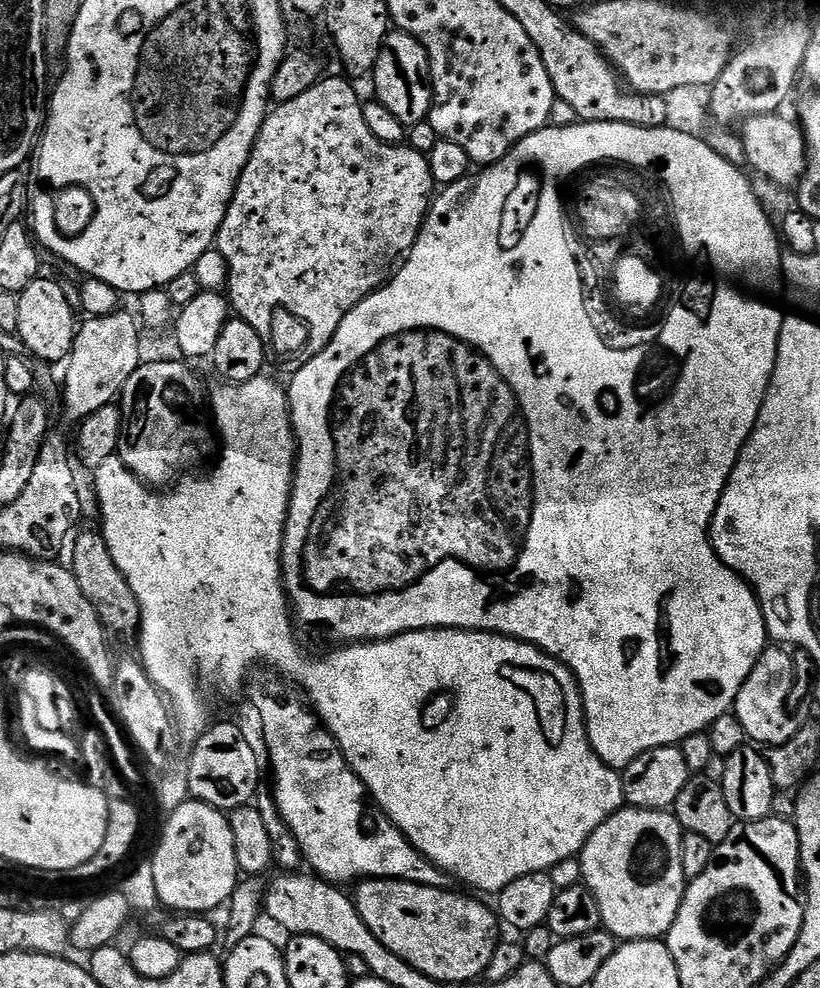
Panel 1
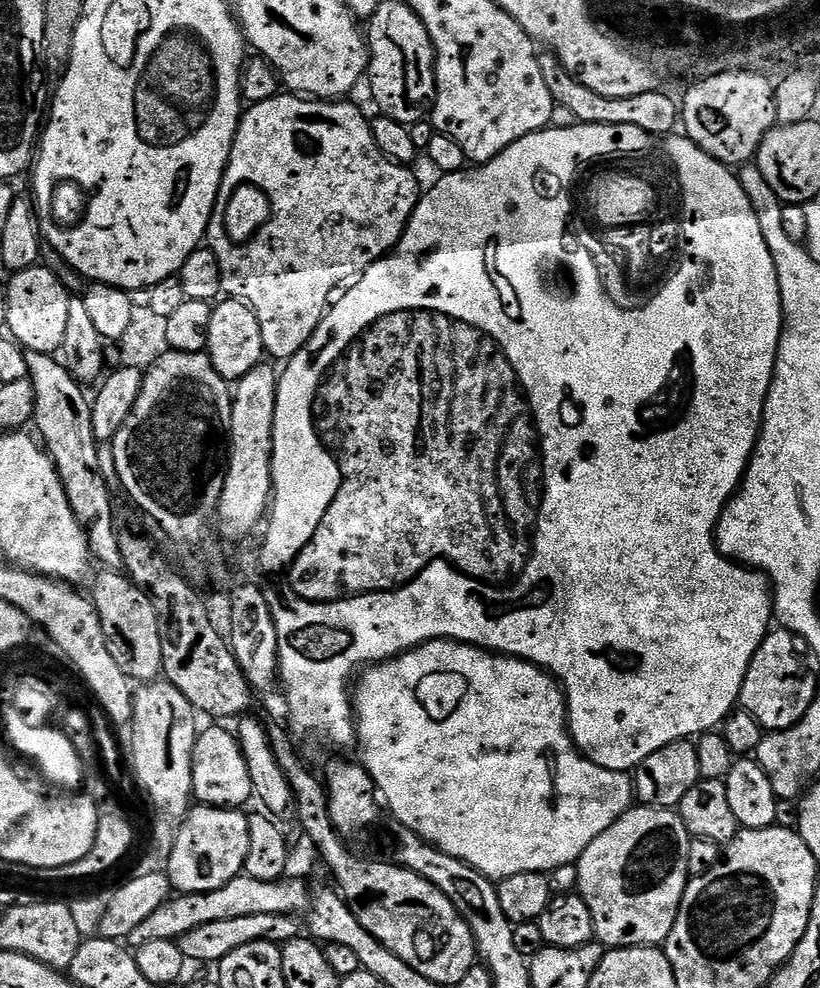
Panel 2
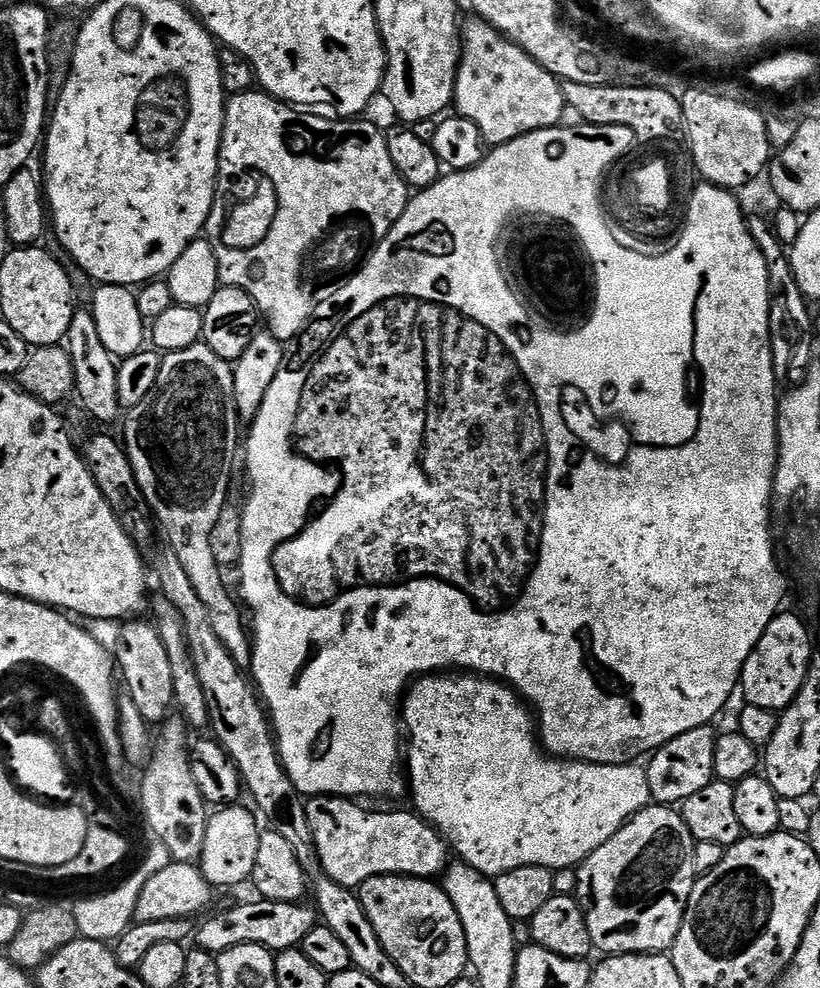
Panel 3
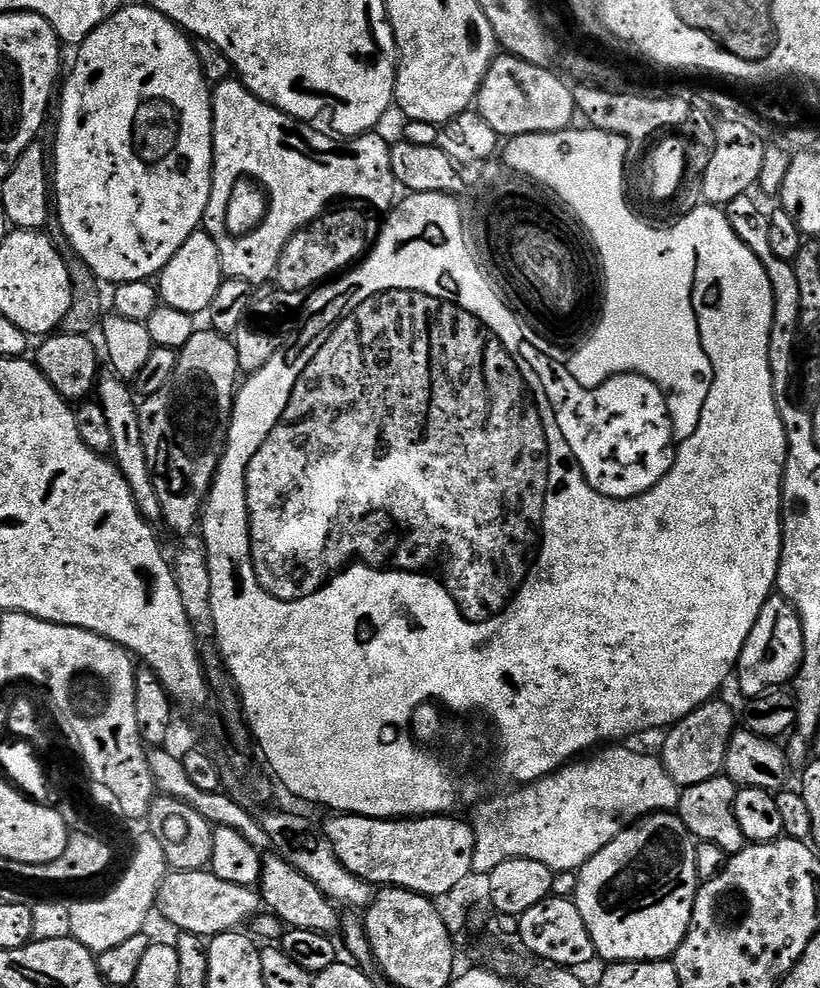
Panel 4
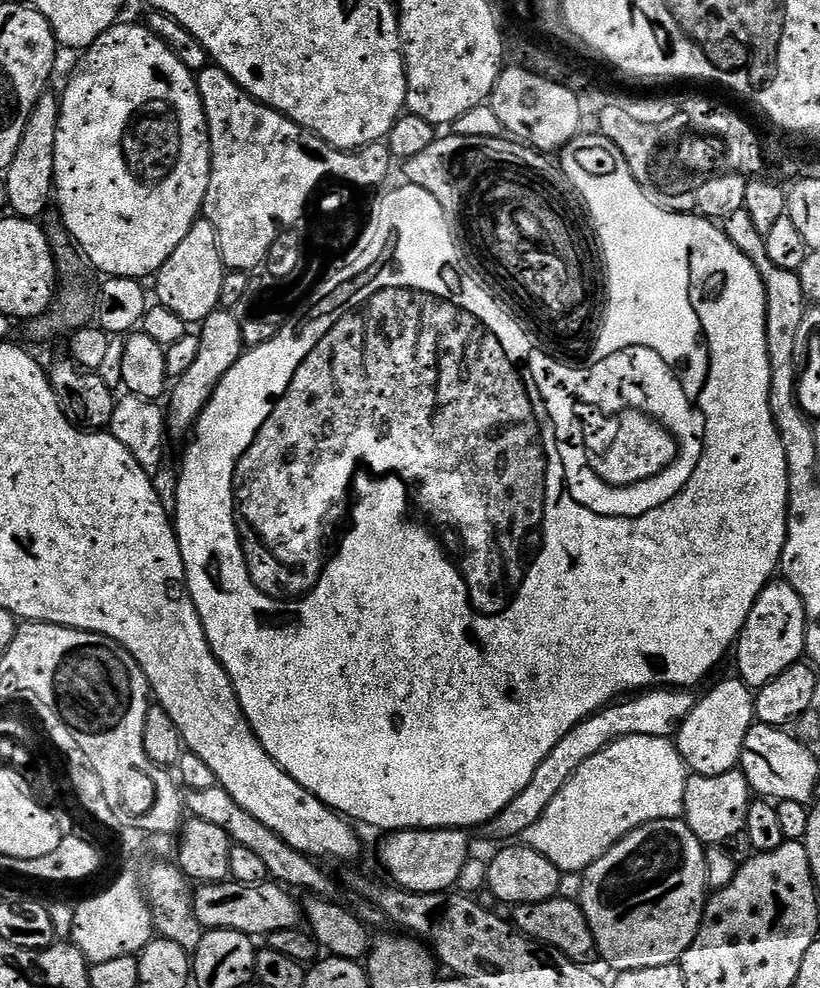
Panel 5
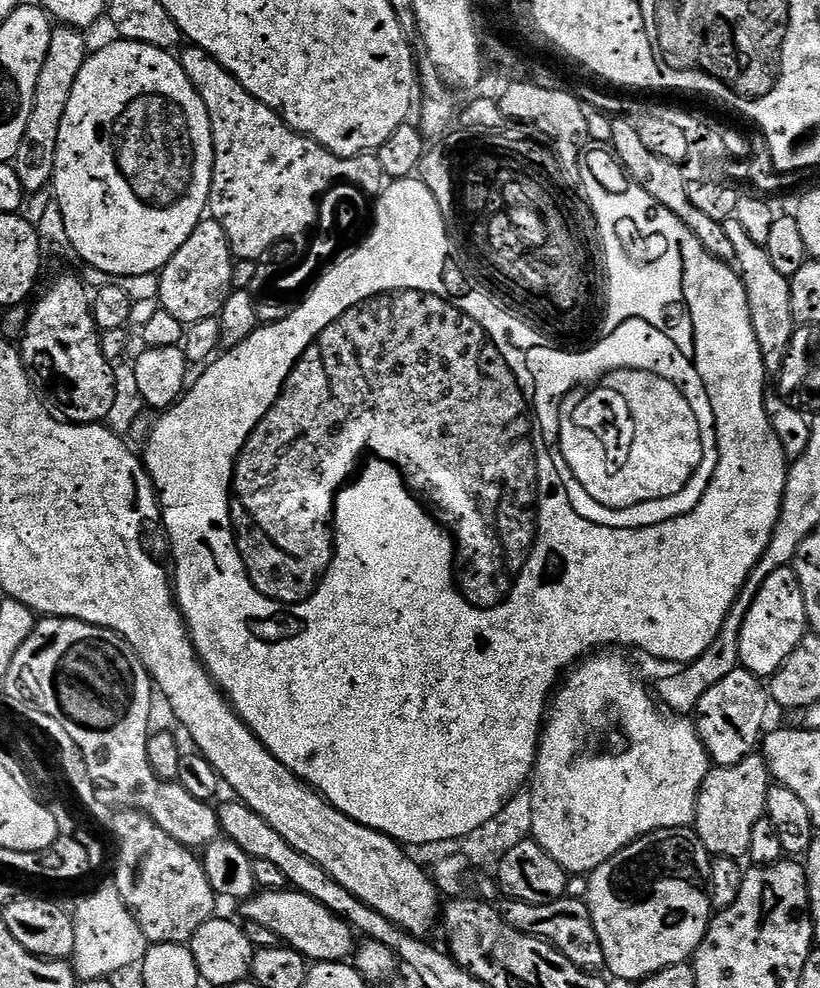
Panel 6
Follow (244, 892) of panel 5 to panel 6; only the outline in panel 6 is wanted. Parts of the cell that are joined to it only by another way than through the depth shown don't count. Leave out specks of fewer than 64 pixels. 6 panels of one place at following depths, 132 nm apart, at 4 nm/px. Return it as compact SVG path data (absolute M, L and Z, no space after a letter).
M287 887L275 890L260 890L255 896L243 901L244 920L249 924L263 926L277 935L287 947L298 950L309 962L344 962L353 955L353 928L340 916L336 916L322 902L314 902L306 894Z

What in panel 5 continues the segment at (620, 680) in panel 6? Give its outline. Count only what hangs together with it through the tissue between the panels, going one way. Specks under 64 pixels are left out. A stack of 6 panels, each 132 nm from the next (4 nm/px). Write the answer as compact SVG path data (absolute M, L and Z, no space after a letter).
M631 736L594 754L558 790L546 814L530 826L528 847L550 858L561 873L583 872L626 834L655 820L675 820L684 814L684 791L689 778L684 759L672 740Z

